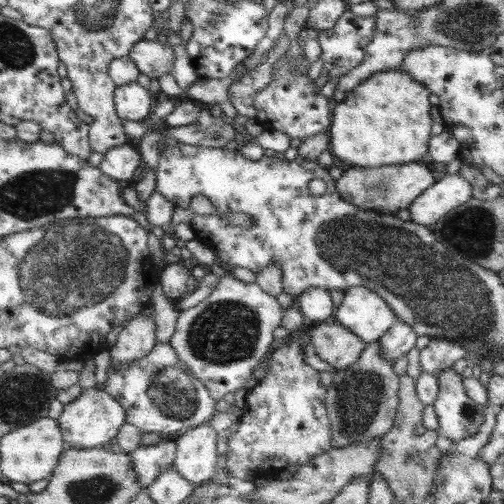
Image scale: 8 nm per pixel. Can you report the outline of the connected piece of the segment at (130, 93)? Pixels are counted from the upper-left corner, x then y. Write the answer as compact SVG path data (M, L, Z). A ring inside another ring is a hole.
M137 82L118 86L115 102L118 115L123 120L145 121L155 110L159 99L153 99L151 93Z

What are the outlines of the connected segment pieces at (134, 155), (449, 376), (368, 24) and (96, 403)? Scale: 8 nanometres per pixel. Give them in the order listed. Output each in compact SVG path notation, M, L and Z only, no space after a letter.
M126 143L106 152L99 164L99 168L106 176L110 176L124 185L134 182L133 176L139 166L144 167L141 152Z
M453 367L440 370L435 377L438 389L436 399L431 405L437 417L437 433L450 443L457 442L461 438L471 438L475 431L479 430L479 426L482 426L484 405L477 404L466 395L462 377L453 371Z
M347 10L339 16L332 30L318 32L317 44L321 50L318 58L322 62L320 73L327 82L337 83L339 77L347 74L362 61L364 48L373 37L373 27L375 27L374 16L358 18Z
M89 387L73 402L64 405L59 416L59 428L66 443L75 449L93 449L107 447L119 435L119 430L125 425L127 413L124 406L104 388Z

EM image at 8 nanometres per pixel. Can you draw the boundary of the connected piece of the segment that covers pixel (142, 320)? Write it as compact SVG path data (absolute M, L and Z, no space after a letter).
M139 313L131 321L127 321L120 330L116 343L109 349L111 356L110 366L122 367L145 358L155 348L155 345L159 343L156 327L154 318L144 313Z

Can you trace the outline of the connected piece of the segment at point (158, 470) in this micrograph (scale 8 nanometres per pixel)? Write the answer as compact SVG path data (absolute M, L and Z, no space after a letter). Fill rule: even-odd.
M174 438L163 439L153 446L141 446L130 455L137 472L137 480L146 491L150 484L155 483L175 463L178 456L177 443Z

